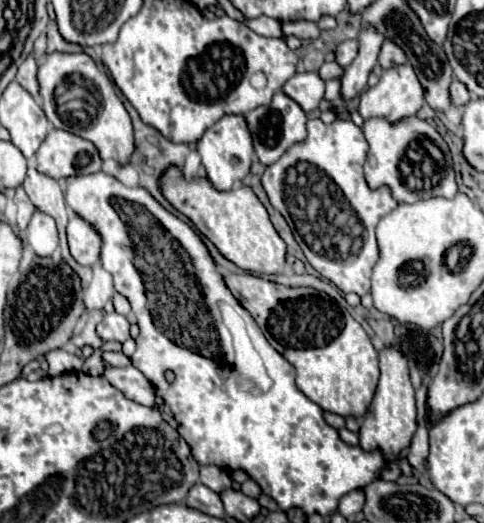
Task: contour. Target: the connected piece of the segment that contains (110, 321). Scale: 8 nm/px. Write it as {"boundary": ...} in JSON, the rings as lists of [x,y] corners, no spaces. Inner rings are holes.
{"boundary":[[[105,313],[103,321],[97,325],[97,335],[103,341],[125,343],[129,339],[129,319],[119,313]]]}

